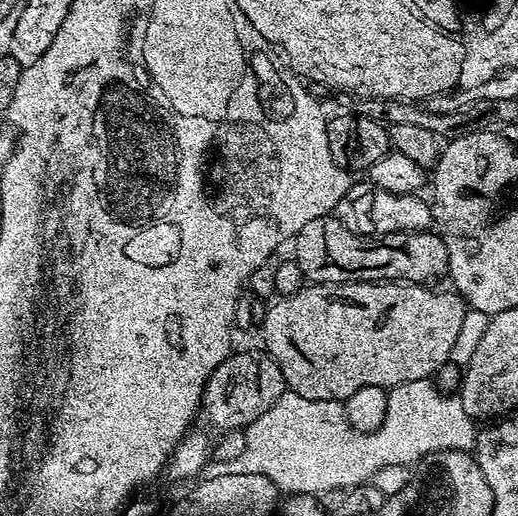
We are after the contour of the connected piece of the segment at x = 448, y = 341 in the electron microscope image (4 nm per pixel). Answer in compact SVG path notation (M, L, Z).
M361 280L351 284L311 284L307 283L296 294L275 299L266 317L262 320L261 347L280 366L280 374L284 374L287 389L298 396L312 398L313 400L336 400L345 402L350 395L355 394L361 387L376 386L387 390L400 386L404 382L417 380L430 380L435 374L447 367L448 361L453 357L454 347L460 338L460 330L464 326L464 314L468 305L457 292L433 292L433 287L426 284L408 284L401 280Z

